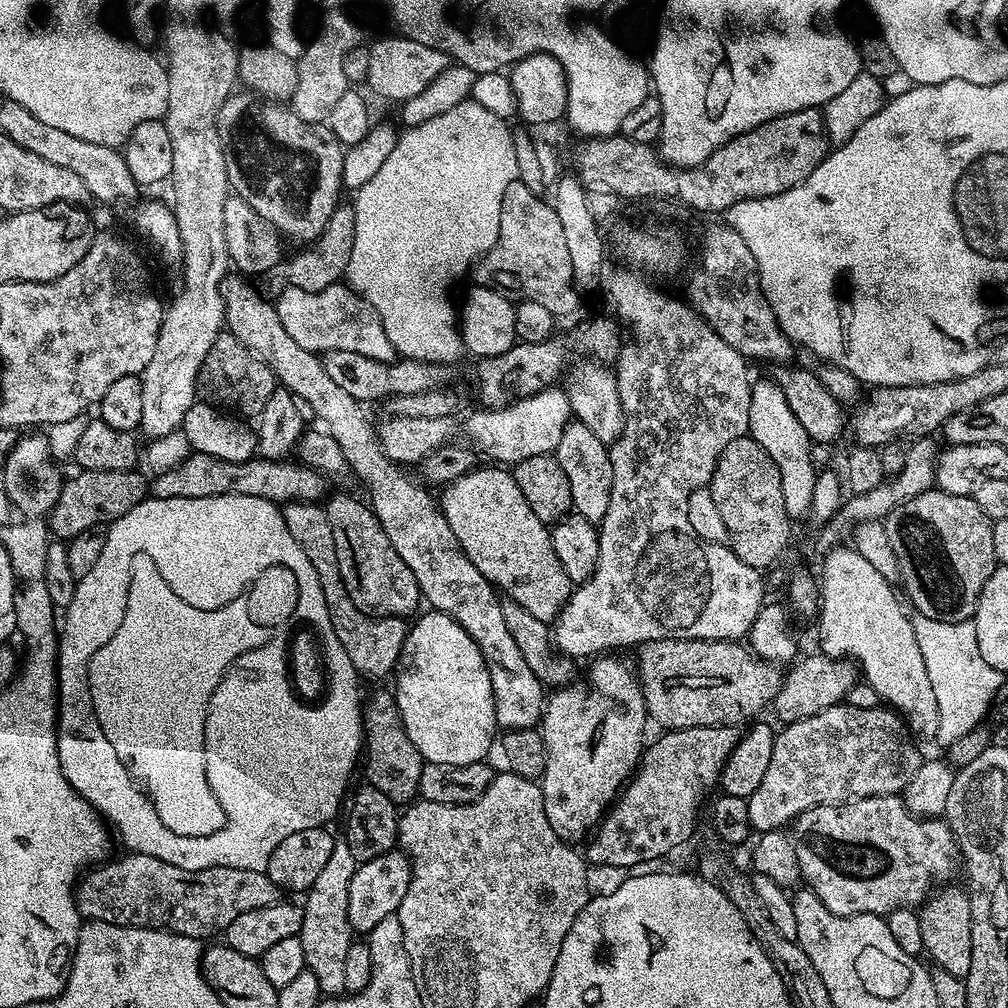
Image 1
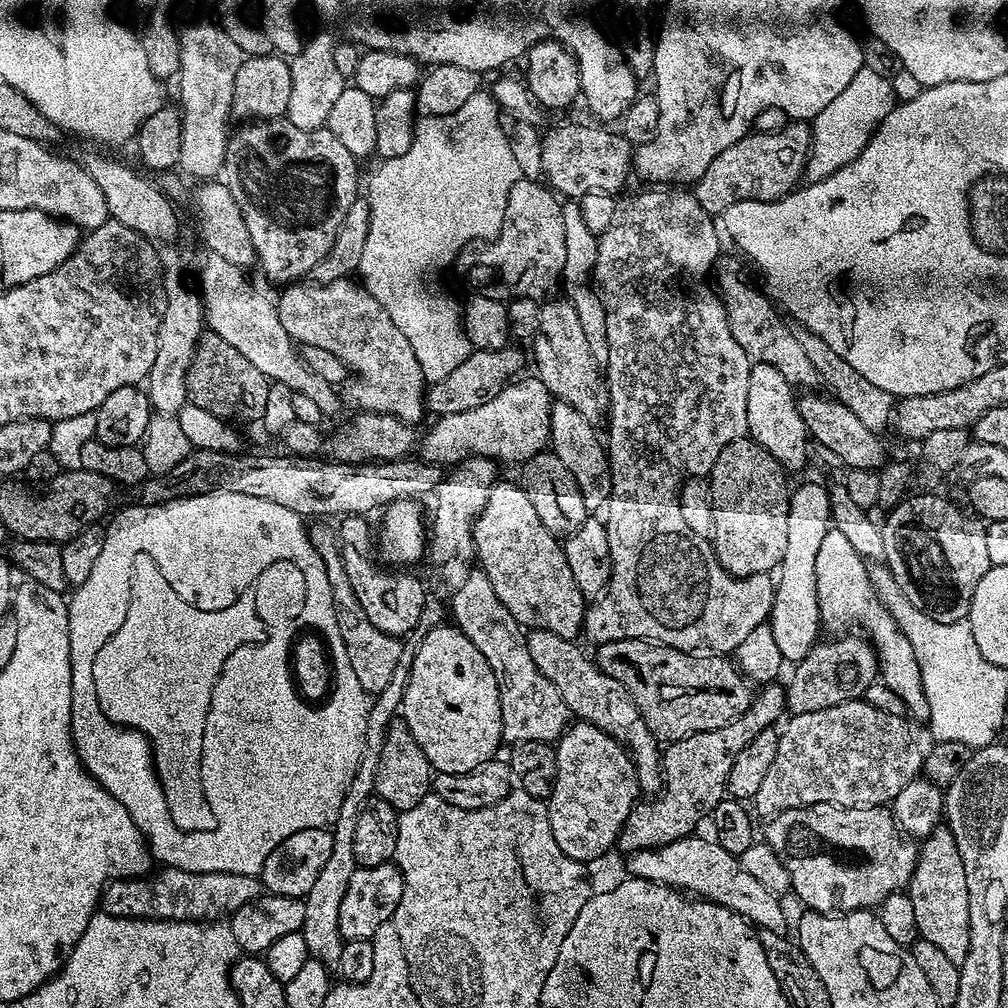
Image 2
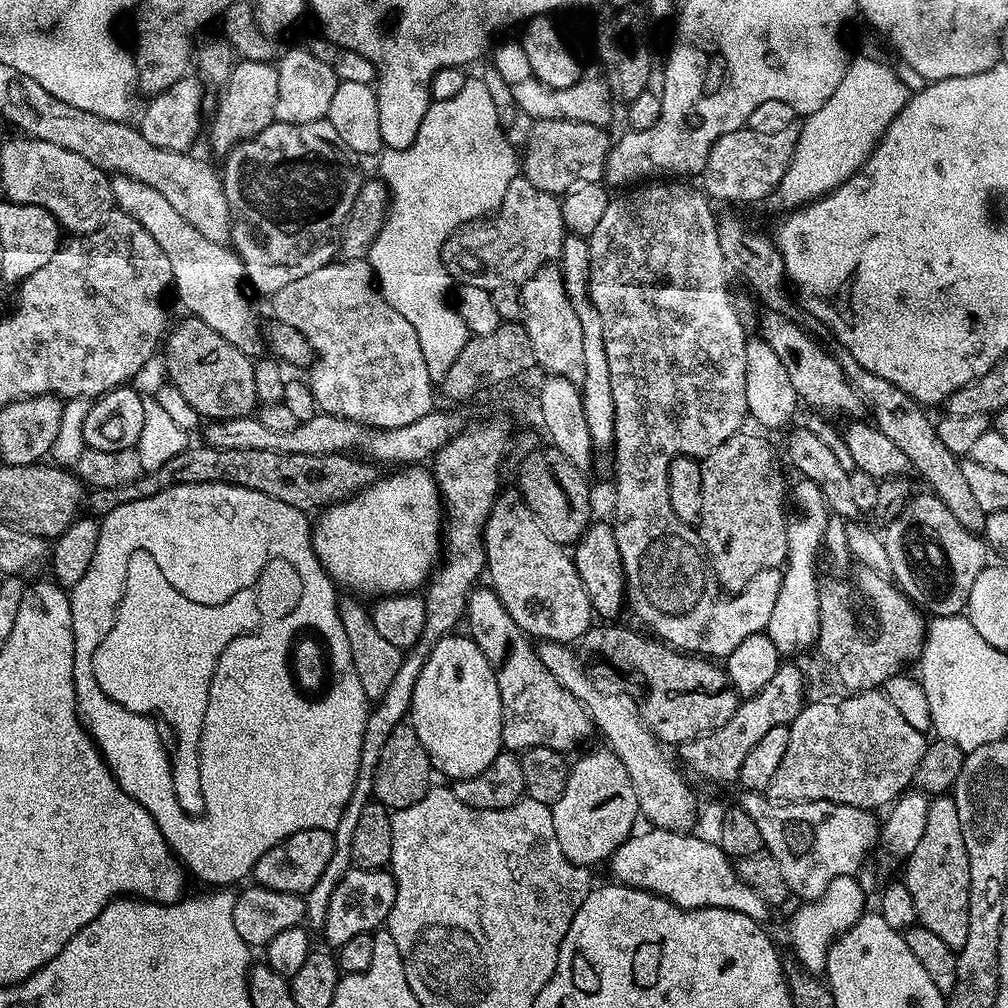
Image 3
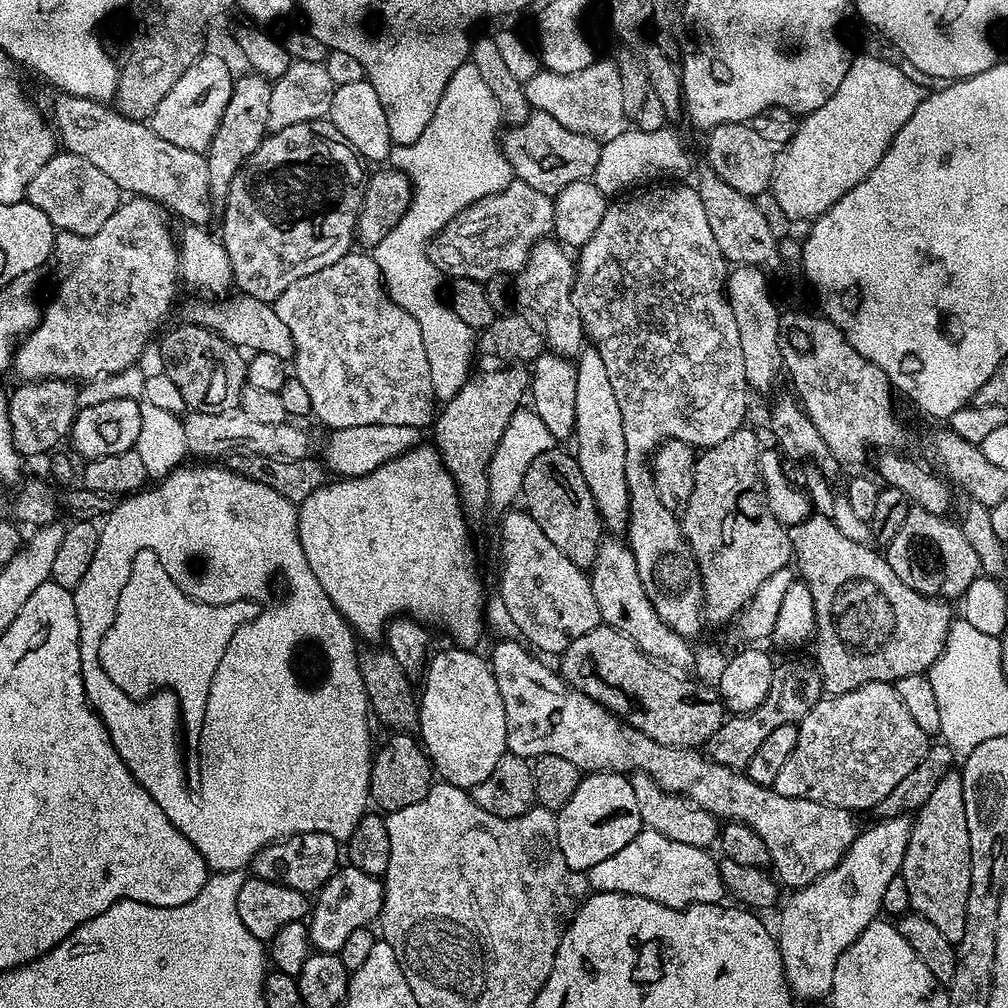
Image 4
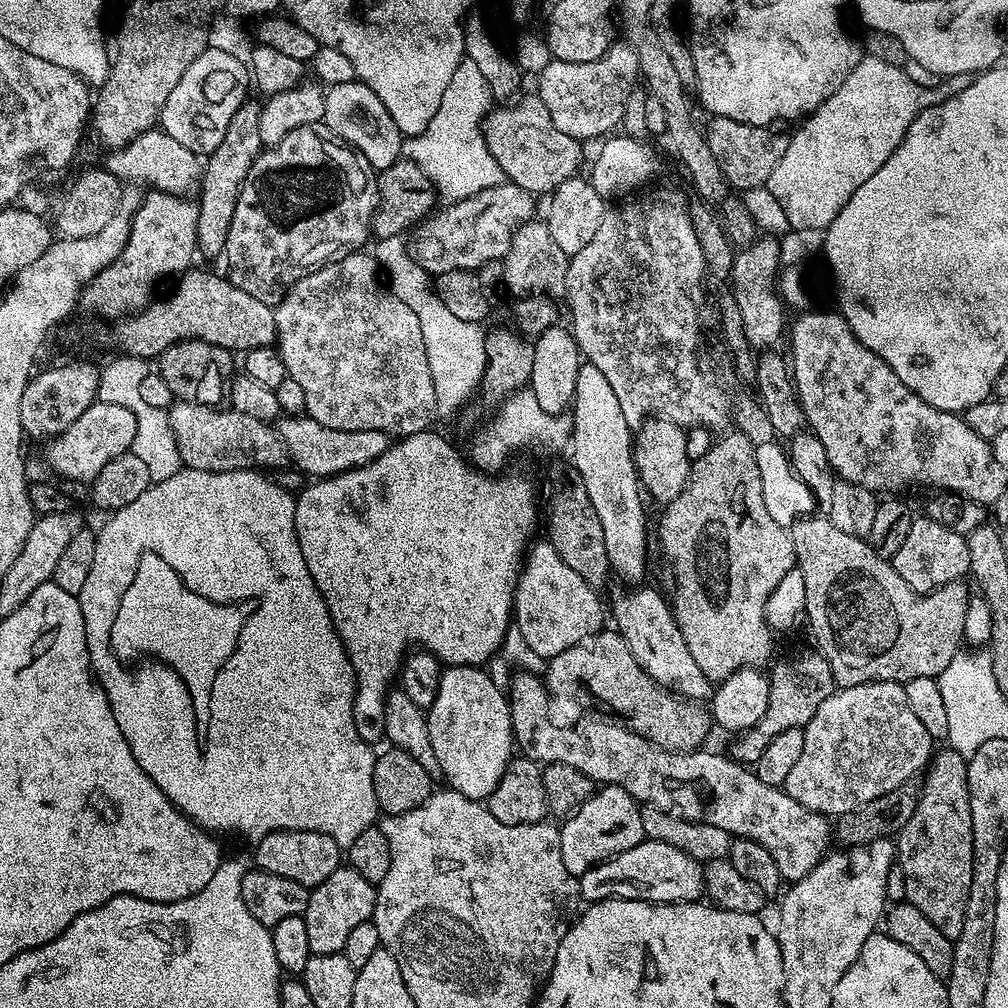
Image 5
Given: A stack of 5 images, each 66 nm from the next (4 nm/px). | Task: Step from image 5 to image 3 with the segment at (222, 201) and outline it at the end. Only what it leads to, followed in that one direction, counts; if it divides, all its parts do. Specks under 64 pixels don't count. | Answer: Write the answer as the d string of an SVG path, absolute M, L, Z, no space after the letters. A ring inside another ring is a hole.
M240 60L233 63L232 72L224 81L222 91L220 105L212 116L212 130L208 134L212 152L218 158L226 157L234 146L254 138L276 120L274 102L278 102L278 67L275 63Z

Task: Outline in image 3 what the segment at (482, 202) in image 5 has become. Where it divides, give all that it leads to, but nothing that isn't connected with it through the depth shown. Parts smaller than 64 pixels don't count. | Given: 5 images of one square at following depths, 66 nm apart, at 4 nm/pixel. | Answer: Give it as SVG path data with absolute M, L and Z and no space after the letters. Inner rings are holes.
M518 174L510 182L506 198L502 198L494 215L473 220L450 234L440 257L457 285L482 286L489 290L507 284L519 286L539 268L559 257L565 237L560 200L551 192L538 190L538 186Z

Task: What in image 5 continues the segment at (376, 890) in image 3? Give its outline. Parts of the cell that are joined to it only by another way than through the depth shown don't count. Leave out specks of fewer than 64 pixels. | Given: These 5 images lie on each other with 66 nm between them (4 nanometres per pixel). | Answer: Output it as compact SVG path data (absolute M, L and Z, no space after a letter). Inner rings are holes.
M341 866L326 878L318 887L311 889L308 894L308 905L303 918L306 924L306 935L309 939L309 950L312 954L343 953L344 943L350 930L362 922L372 920L372 911L376 908L377 889L362 874L354 869Z

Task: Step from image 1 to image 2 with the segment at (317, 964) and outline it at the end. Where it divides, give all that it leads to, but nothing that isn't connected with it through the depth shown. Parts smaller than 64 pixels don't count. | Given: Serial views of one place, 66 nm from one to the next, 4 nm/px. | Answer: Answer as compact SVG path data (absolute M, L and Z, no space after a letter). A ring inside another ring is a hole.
M405 654L398 658L398 666L394 666L394 678L382 691L375 693L368 709L366 718L366 734L364 745L358 758L358 770L354 774L354 782L350 782L350 790L346 790L346 798L342 798L342 810L338 814L336 823L330 831L334 850L330 850L330 858L324 864L314 886L310 886L308 895L303 897L306 906L306 922L303 935L308 947L309 957L320 960L327 966L335 966L338 962L338 954L342 954L342 946L345 939L340 935L338 926L338 906L342 904L342 894L346 892L346 886L350 882L350 874L354 874L357 862L354 858L354 822L358 818L360 809L368 803L370 797L376 791L376 771L378 770L378 754L382 754L382 742L386 738L386 730L391 720L397 719L404 703L404 691L408 675L412 669L411 655Z

